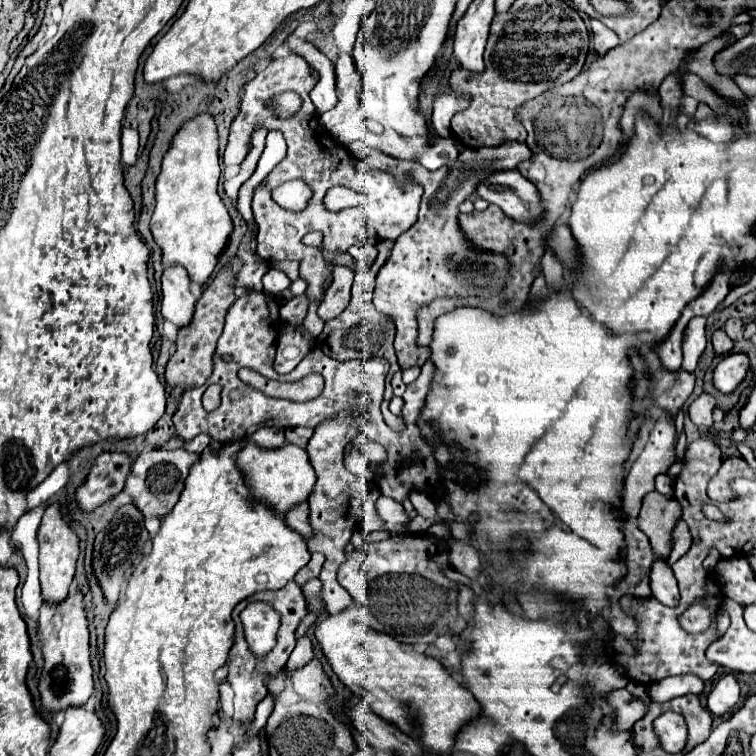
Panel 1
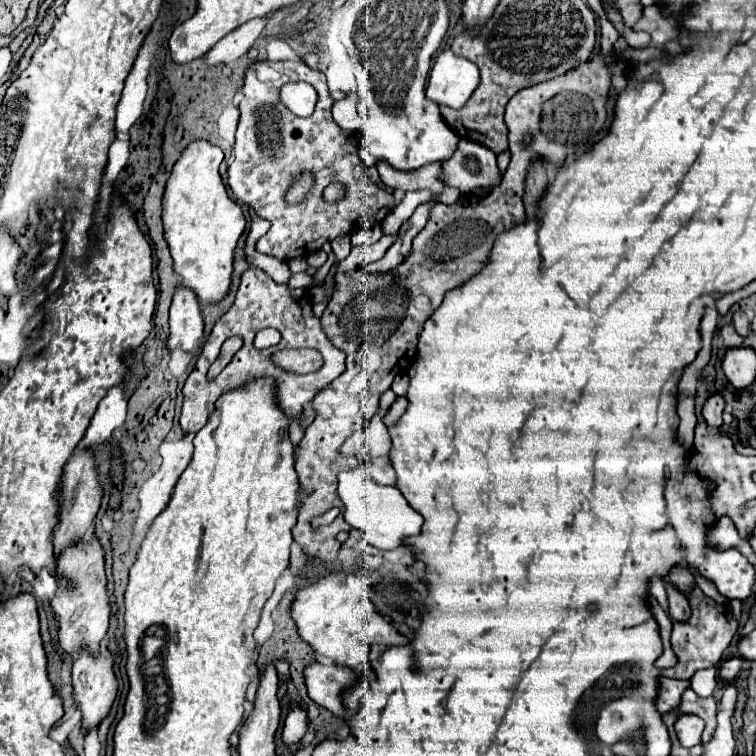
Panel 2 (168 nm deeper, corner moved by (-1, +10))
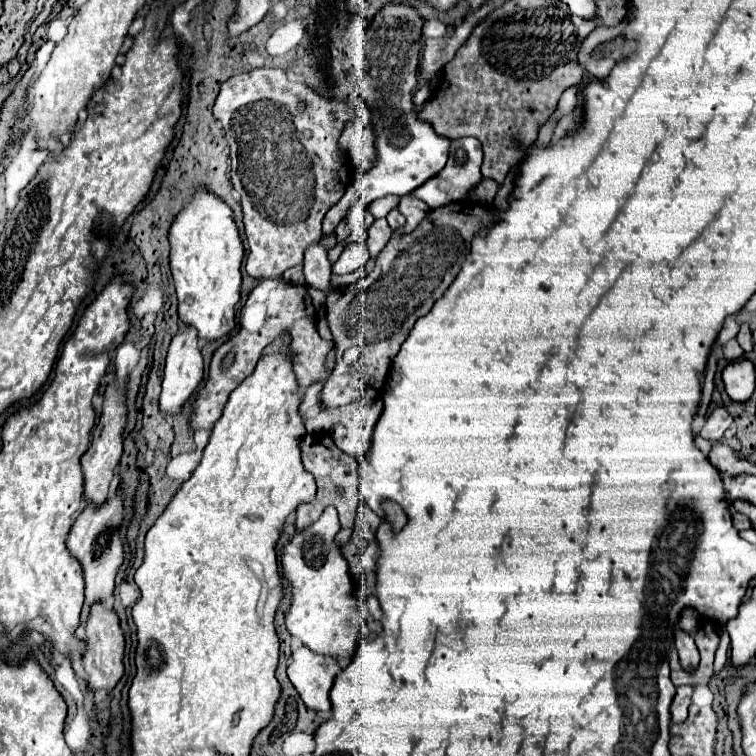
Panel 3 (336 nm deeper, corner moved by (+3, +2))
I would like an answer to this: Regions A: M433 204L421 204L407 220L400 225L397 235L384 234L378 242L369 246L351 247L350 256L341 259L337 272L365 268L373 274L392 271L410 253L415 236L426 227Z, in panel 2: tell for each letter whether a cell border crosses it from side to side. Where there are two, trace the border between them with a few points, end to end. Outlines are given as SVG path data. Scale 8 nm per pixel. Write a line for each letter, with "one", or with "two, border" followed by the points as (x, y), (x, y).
A: two, border (395, 237), (387, 250), (365, 267)

